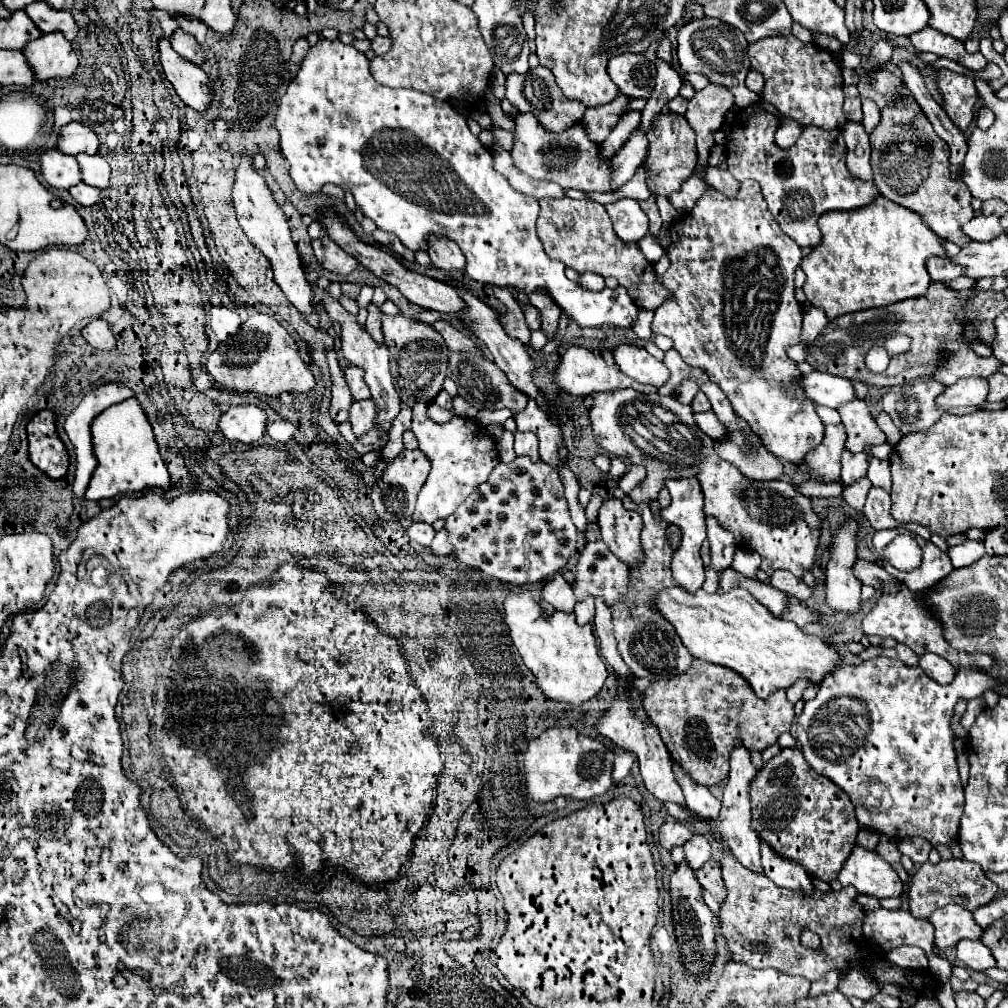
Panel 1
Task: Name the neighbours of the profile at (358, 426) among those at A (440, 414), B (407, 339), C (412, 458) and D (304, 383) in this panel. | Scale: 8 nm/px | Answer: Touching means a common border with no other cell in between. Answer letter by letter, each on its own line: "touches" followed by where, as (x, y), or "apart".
A: apart
B: apart
C: apart
D: apart

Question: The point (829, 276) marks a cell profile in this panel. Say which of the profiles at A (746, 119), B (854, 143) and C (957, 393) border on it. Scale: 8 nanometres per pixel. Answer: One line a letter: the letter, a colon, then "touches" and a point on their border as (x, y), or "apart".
A: touches (838, 211)
B: apart
C: apart

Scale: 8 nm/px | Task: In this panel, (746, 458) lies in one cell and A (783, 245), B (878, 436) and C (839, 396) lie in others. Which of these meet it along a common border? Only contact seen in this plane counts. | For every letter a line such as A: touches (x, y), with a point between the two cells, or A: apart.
A: touches (765, 447)
B: apart
C: apart

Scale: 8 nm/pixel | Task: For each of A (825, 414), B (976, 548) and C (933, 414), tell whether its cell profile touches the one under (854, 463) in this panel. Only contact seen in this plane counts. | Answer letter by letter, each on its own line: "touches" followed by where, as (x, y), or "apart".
A: apart
B: apart
C: apart

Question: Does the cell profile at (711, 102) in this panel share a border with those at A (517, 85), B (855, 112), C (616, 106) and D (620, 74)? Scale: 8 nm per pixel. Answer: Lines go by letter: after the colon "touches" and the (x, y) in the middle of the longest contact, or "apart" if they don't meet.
A: apart
B: apart
C: apart
D: apart

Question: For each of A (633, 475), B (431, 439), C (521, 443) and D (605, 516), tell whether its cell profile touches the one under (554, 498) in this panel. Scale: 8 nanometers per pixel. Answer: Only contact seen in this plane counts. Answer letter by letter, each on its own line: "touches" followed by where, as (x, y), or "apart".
A: apart
B: touches (474, 490)
C: touches (529, 458)
D: apart

